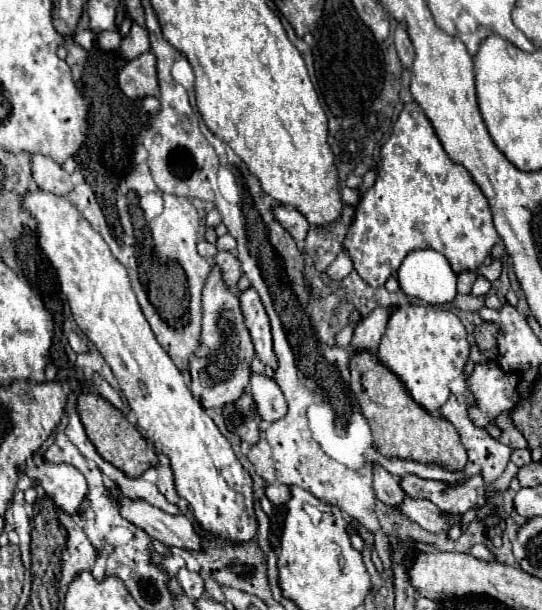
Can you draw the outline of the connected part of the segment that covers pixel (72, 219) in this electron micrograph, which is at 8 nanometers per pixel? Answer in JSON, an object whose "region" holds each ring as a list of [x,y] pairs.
{"region":[[[40,190],[24,198],[24,208],[34,214],[40,224],[38,242],[58,272],[76,324],[112,368],[138,418],[138,426],[142,426],[154,446],[170,458],[176,492],[188,500],[194,518],[204,530],[234,542],[252,540],[258,532],[252,476],[244,470],[214,420],[204,412],[200,402],[194,400],[184,374],[176,368],[170,354],[154,338],[130,286],[126,268],[112,256],[104,238],[68,198]]]}

